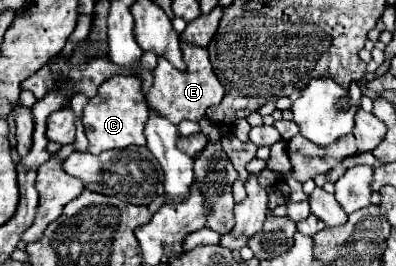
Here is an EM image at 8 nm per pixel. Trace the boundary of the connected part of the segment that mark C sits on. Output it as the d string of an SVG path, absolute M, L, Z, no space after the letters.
M115 75L109 81L105 81L99 87L99 93L89 99L89 103L83 107L83 125L85 135L89 139L89 151L93 155L99 155L107 149L125 149L131 145L145 145L145 123L149 117L149 107L145 103L143 87L135 77L123 77Z

